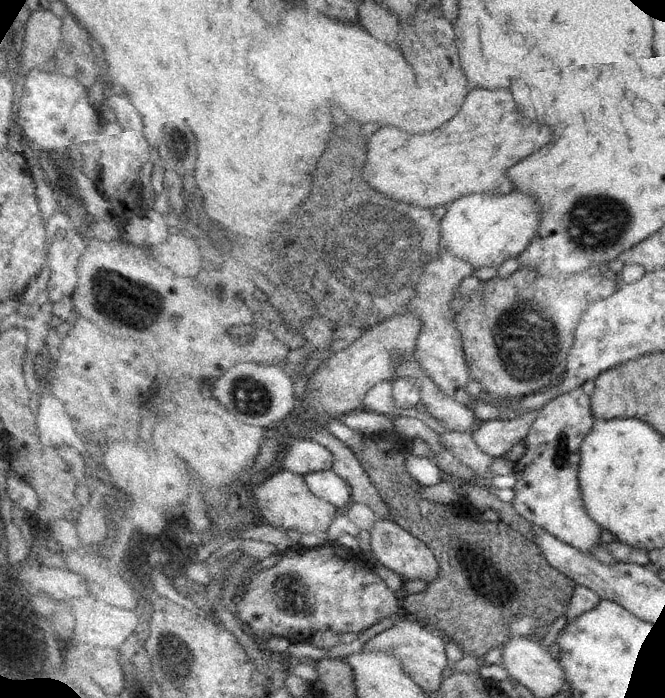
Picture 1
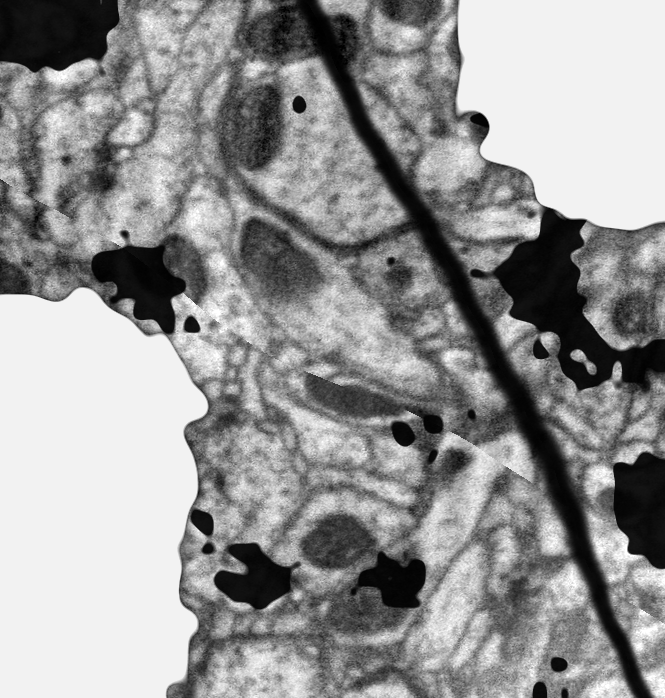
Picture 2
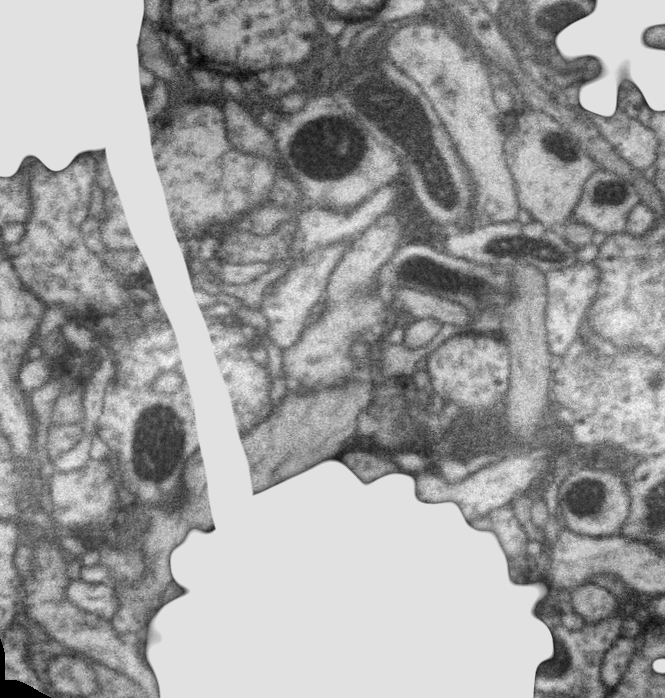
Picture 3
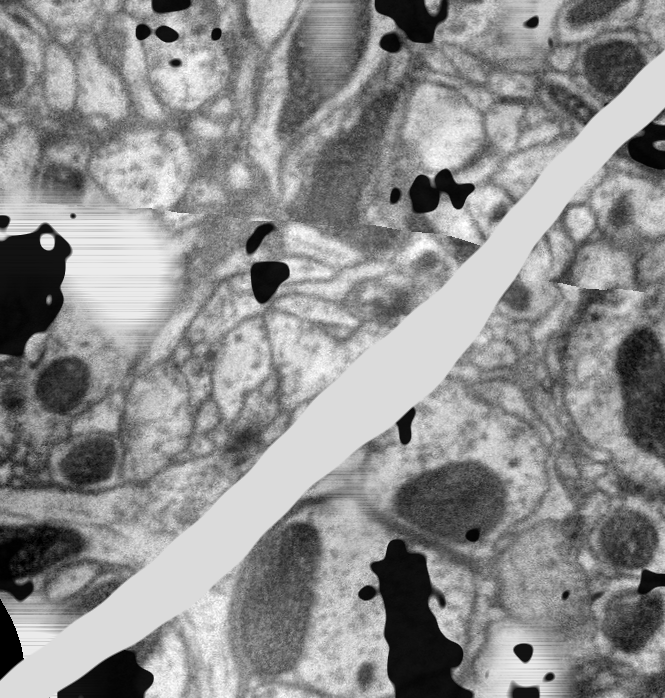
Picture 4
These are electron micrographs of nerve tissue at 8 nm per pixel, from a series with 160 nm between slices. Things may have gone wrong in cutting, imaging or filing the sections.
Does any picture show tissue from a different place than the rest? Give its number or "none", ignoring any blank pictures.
1

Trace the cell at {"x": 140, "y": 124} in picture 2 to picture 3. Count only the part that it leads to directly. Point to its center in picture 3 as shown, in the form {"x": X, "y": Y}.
{"x": 99, "y": 599}

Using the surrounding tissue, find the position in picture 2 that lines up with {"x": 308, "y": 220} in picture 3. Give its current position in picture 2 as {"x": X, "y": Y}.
{"x": 299, "y": 467}

